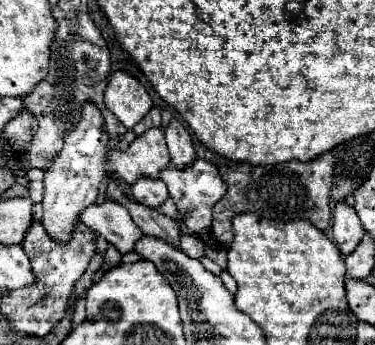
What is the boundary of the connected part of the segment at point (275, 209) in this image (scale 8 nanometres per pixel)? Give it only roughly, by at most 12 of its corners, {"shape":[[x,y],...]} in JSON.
{"shape":[[334,155],[308,163],[218,165],[226,195],[212,239],[232,219],[308,219],[330,227]]}

